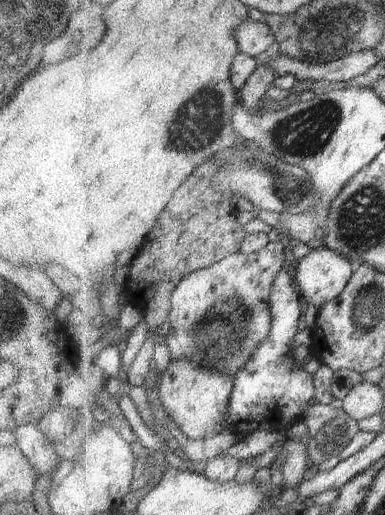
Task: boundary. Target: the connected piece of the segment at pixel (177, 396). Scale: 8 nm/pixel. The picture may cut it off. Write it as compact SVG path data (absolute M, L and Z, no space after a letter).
M172 359L160 380L160 400L184 434L193 441L215 437L223 430L223 422L230 411L234 376L201 367L190 359Z

